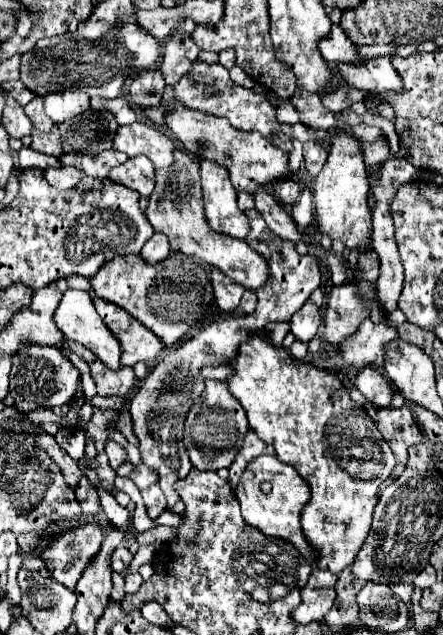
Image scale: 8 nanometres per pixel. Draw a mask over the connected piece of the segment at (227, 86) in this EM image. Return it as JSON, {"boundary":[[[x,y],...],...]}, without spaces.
{"boundary":[[[195,62],[191,72],[187,72],[177,84],[175,84],[175,92],[177,92],[177,100],[191,108],[191,110],[199,110],[203,114],[211,114],[211,116],[221,116],[227,118],[235,128],[239,130],[257,130],[261,136],[265,136],[267,140],[271,140],[275,146],[279,146],[285,152],[291,152],[291,138],[283,134],[281,124],[277,122],[275,116],[275,108],[271,108],[271,104],[267,102],[267,98],[263,94],[257,94],[253,90],[247,90],[243,86],[237,86],[229,80],[227,72],[221,70],[221,64],[205,64],[205,62]]]}

